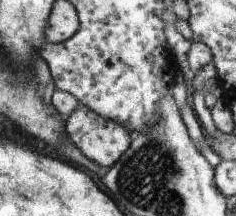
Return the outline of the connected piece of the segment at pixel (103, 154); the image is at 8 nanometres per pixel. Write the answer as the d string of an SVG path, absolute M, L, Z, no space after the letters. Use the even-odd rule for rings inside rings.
M81 106L67 122L69 140L100 167L110 169L132 146L133 135L122 124Z

